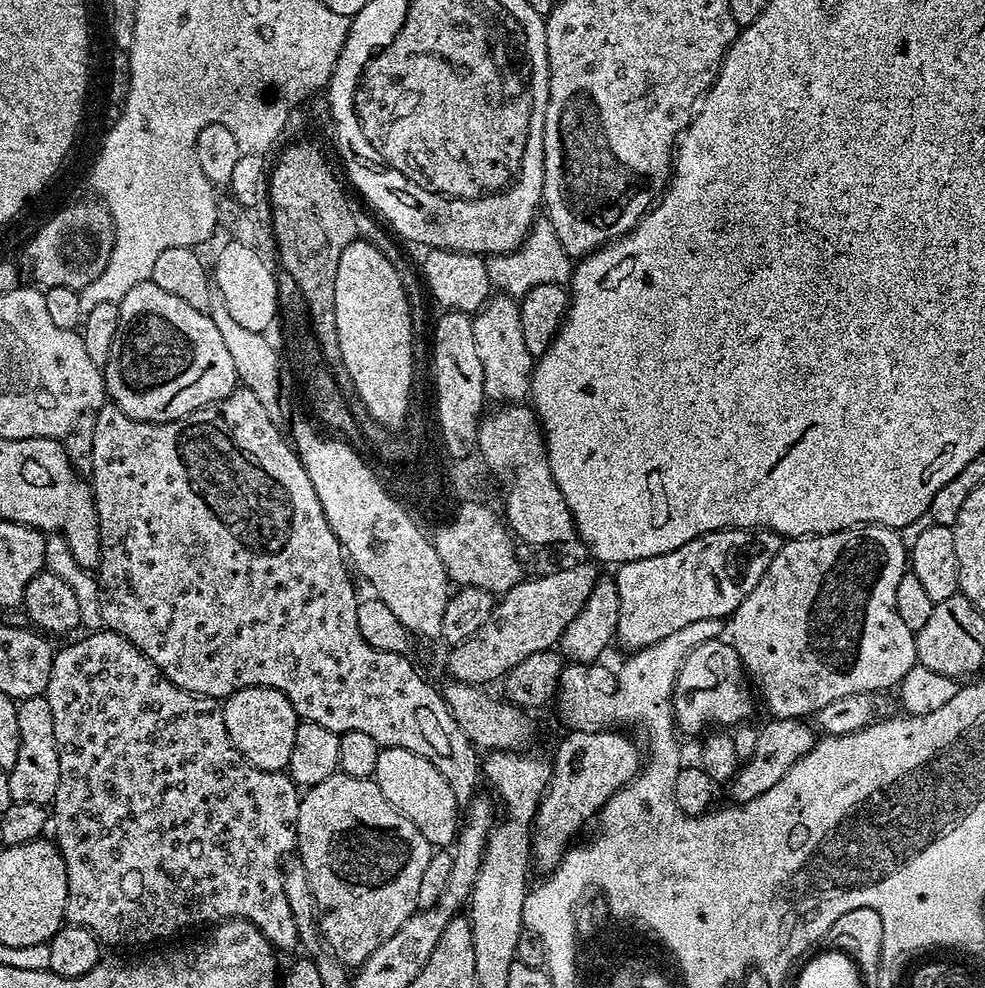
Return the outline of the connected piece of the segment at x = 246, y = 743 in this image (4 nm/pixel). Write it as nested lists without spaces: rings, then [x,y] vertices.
[[[240,688],[223,701],[222,707],[226,734],[230,734],[230,742],[234,742],[238,751],[256,768],[267,772],[284,772],[290,762],[290,753],[294,751],[294,730],[298,723],[294,706],[290,706],[288,699],[273,688]]]

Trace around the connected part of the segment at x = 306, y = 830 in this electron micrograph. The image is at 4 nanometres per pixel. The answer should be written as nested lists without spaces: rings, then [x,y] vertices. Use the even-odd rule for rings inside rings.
[[[338,770],[326,778],[326,782],[318,782],[301,795],[296,852],[314,890],[320,935],[342,963],[349,966],[364,964],[390,934],[397,932],[406,918],[418,911],[418,885],[422,883],[422,873],[433,851],[432,845],[422,838],[418,826],[386,802],[386,794],[382,794],[375,779],[354,778]]]

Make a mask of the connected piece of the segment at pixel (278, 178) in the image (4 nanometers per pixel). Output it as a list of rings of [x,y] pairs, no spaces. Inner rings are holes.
[[[292,144],[280,157],[277,158],[276,164],[271,165],[270,179],[268,182],[268,206],[270,209],[270,217],[272,216],[272,236],[277,240],[276,252],[280,255],[280,264],[288,271],[290,279],[296,283],[296,288],[299,299],[304,305],[304,309],[308,311],[308,317],[310,318],[310,326],[312,327],[312,333],[314,338],[318,338],[318,346],[322,352],[328,352],[328,358],[326,362],[328,364],[341,364],[342,363],[342,346],[338,346],[338,314],[336,313],[336,307],[334,306],[334,278],[338,278],[338,258],[342,258],[342,250],[346,250],[346,246],[350,246],[350,242],[354,242],[358,239],[358,233],[354,230],[354,205],[348,201],[348,196],[344,193],[345,185],[341,180],[332,173],[332,168],[328,165],[326,157],[320,153],[320,148],[316,144]]]

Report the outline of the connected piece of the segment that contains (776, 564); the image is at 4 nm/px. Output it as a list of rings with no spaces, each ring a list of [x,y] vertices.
[[[862,524],[859,528],[843,528],[821,536],[785,539],[780,545],[778,554],[774,554],[774,562],[766,566],[766,574],[762,574],[758,586],[754,586],[754,590],[746,594],[742,606],[738,606],[738,610],[732,613],[726,624],[726,632],[730,637],[732,648],[740,655],[740,663],[747,679],[751,681],[759,695],[760,692],[764,695],[764,704],[772,711],[771,715],[775,719],[812,718],[822,710],[822,706],[830,706],[830,702],[838,702],[838,698],[846,698],[846,694],[863,692],[879,694],[883,688],[895,689],[906,674],[906,670],[916,665],[916,637],[910,630],[910,626],[906,626],[906,622],[898,618],[898,610],[894,602],[894,594],[898,594],[898,582],[902,582],[906,565],[910,560],[909,553],[906,551],[906,540],[900,536],[903,535],[895,528],[887,528],[881,524]]]

